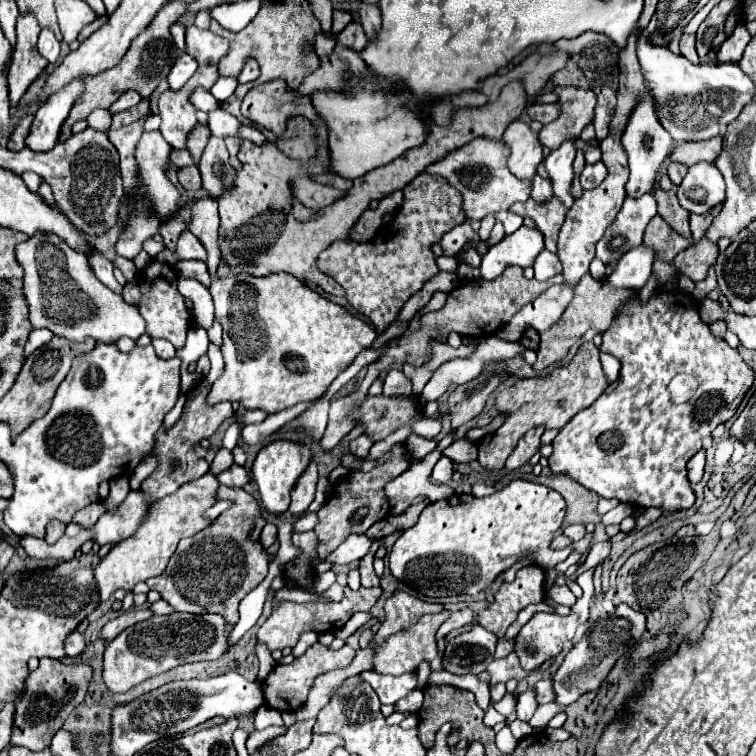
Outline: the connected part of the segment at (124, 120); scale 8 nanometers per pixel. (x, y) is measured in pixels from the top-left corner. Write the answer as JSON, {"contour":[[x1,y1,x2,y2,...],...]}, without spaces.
{"contour":[[141,101,139,107,131,107,131,111,123,111,123,113,113,115,111,129,119,129,119,127,123,127,123,125,129,125,129,123,133,123,137,117,141,117,143,113,147,113,147,103,145,103,145,101]]}

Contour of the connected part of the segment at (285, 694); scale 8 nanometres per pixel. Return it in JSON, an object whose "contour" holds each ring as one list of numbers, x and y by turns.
{"contour":[[315,643,307,649,305,655,297,657,291,665,275,665,275,669,267,675,267,679,263,681,263,697,265,697,265,705,279,709,279,711,297,711,299,707,305,705,307,701,307,693,313,685,313,679,325,671,333,671,333,669,343,669,347,667,355,657,355,651,345,645,339,651,329,649,327,645]]}

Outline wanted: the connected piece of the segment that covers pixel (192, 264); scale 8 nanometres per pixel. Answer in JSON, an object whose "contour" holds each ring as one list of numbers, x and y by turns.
{"contour":[[183,261,183,263,179,263,177,265,177,275,179,275,179,279,197,279,205,287,209,287,209,283,211,283,211,277,207,273,207,265,199,263,199,261]]}

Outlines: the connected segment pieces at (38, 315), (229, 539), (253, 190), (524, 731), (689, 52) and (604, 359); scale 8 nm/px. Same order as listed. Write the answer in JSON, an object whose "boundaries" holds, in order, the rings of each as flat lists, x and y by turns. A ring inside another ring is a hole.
{"boundaries":[[[33,235,27,243,19,243,17,249,17,259,25,269,25,287,23,287,23,295,27,299,27,307,29,307,29,321,31,327,47,327,47,329,61,329,61,337,69,339,69,341,83,341,87,337,93,337,95,341,101,343,115,343,119,337,127,335,137,339,139,335,145,333,145,321,139,313,139,309,135,305,129,305,121,295,113,293,109,287,105,287,93,273,87,257,83,253,73,251,71,247,67,247,59,237,55,235],[51,243,53,247,61,249,65,255,65,271,67,275,73,279,75,289,85,293,85,301,59,301,55,299,55,293,63,293,65,285,63,281,55,279,55,255,53,257,41,257,43,247]],[[219,487,217,501,233,501,233,505,219,515,217,523,201,533,181,539,177,551,169,559,163,575,147,579,149,589,157,591,175,611,189,613,221,613,227,623,235,625,239,619,239,601,253,591,267,575,267,555,259,543,259,533,265,525,257,499,243,489]],[[509,83,503,87,499,99,495,103,487,103,481,107,461,107,455,109,451,115,451,125,439,127,433,121,427,123,427,139,423,145,409,149,395,161,387,163,385,167,377,167,371,173,367,173,361,179,353,181,353,187,345,193,345,197,337,199,335,203,315,211,315,217,309,221,297,221,293,215,293,179,295,177,309,177,311,173,321,173,317,169,307,167,293,167,291,159,281,157,273,163,273,167,267,167,267,145,259,147,255,143,243,141,239,149,239,161,243,163,243,169,237,171,235,189,231,193,225,193,219,199,219,237,221,237,221,257,225,257,231,265,231,271,245,271,251,275,271,275,271,273,291,273,303,283,311,281,321,285,327,293,345,297,345,289,329,275,319,271,317,257,321,251,325,251,333,241,349,239,349,231,361,217,365,209,369,209,371,201,379,201,387,197,389,193,403,189,411,179,415,179,419,173,425,171,427,165,431,165,435,159,441,159,447,151,453,151,457,147,463,147,475,137,489,137,489,139,501,139,503,131,511,121,515,121,523,107,527,105,527,95,519,83]],[[517,718,510,724,508,724,506,722,506,725,509,726,514,737,517,740,521,740,521,739,531,735,531,733,533,731,533,728,528,723,523,722]],[[683,33,683,35,681,35,681,41,679,41,679,49,681,49,683,57,689,59,691,63,697,63,697,61,699,61,699,57,697,57,697,53,695,53,695,39,693,39,693,35]],[[601,351,601,363,603,363,603,369,607,371,607,377,611,379,611,381,615,381,617,379,617,375,619,375,619,359,617,357,613,357,613,355,609,355,609,353,603,353]]]}

